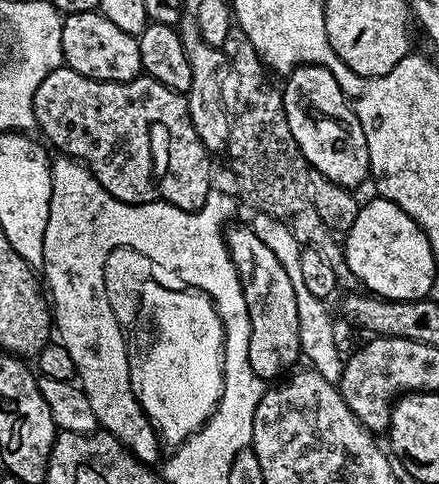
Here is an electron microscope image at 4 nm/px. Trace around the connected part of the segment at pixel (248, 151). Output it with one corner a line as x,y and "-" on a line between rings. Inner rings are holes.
234,25
231,33
227,33
223,50
229,61
223,77
223,101
225,108
231,112
227,156
230,169
237,174
242,193
257,206
260,214
283,221
302,247
310,247
315,249
315,253
320,253
323,261
327,261
335,272
338,288
346,287
346,292
356,292
359,284
347,265
338,236
329,231
327,225
319,221
319,213
315,213
309,180
311,168
295,137
291,137
291,125
287,125
287,113
281,100
282,88
269,80
270,72
262,63
255,45
247,41
247,33
243,33
241,27

